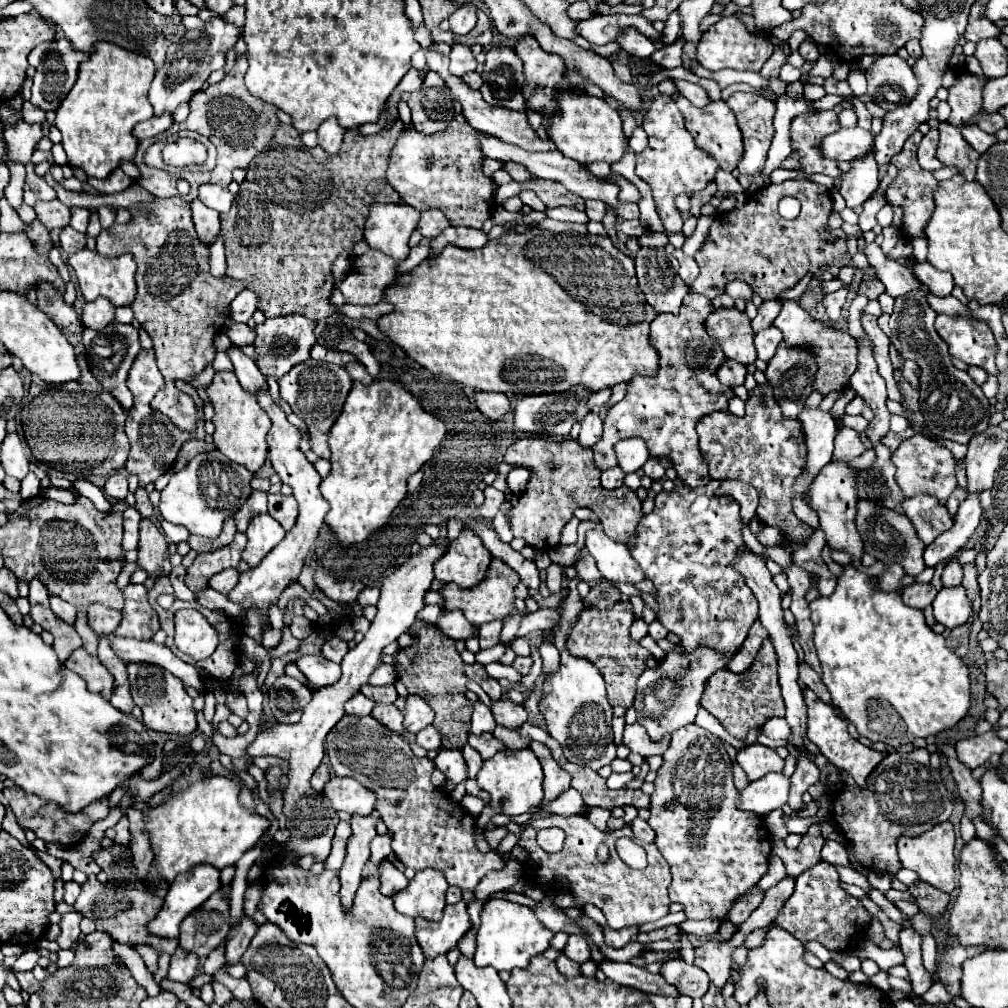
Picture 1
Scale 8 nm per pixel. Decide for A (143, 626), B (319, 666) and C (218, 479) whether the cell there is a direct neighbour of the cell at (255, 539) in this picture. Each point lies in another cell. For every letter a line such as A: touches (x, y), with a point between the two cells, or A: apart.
A: apart
B: apart
C: apart

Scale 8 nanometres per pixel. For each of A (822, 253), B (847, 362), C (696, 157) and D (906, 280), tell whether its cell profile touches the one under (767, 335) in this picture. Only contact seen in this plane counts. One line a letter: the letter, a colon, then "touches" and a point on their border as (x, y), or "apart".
A: apart
B: touches (779, 331)
C: apart
D: apart

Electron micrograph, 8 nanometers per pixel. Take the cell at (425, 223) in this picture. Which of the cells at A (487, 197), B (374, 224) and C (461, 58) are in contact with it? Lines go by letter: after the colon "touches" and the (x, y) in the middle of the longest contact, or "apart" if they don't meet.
A: touches (441, 211)
B: touches (419, 219)
C: apart

